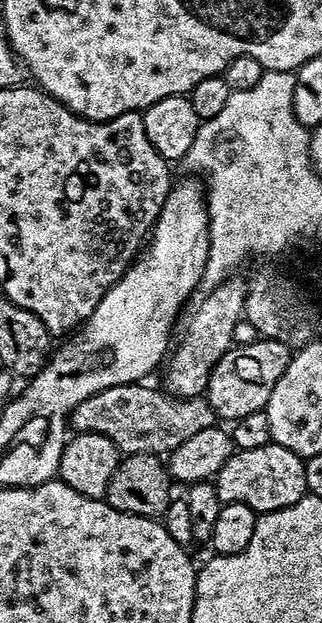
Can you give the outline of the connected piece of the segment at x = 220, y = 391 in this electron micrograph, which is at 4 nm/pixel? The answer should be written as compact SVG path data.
M269 337L255 340L228 349L208 377L206 400L221 422L234 423L254 411L264 410L268 406L270 391L274 391L278 379L282 379L282 371L286 371L290 363L293 350L289 346Z

